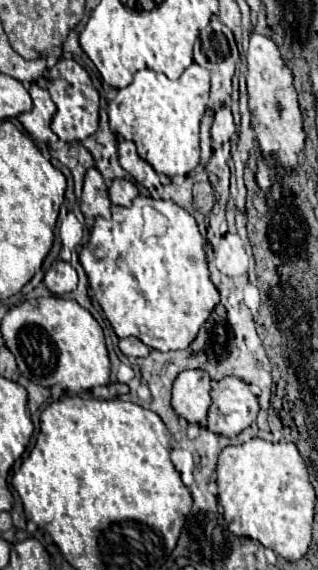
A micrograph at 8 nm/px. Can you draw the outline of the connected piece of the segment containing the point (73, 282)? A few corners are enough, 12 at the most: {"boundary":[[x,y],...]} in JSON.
{"boundary":[[53,261],[43,283],[53,295],[77,289],[69,263]]}

